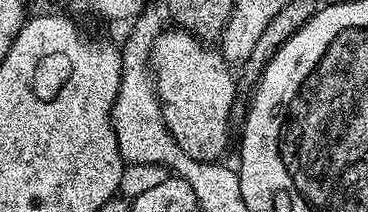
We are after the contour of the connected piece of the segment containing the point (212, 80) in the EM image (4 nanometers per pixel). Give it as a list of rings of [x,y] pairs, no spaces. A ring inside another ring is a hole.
[[[166,28],[153,41],[148,63],[155,79],[161,115],[169,134],[191,160],[215,162],[224,159],[229,146],[229,113],[238,83],[220,49],[211,47],[195,34],[180,28]]]

